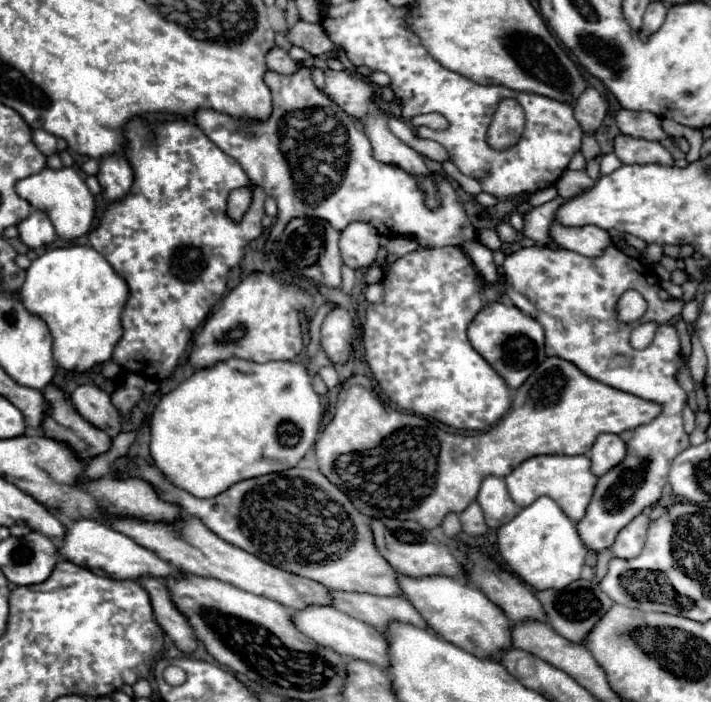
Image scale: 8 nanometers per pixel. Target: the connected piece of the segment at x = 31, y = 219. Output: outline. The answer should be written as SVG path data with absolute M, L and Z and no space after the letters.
M33 210L17 228L19 228L19 238L29 248L41 248L55 240L55 228L47 218L47 214L41 210Z

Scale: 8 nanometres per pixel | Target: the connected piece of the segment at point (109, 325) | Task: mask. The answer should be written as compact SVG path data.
M65 246L53 248L41 254L27 268L27 278L21 286L21 300L29 312L41 316L53 336L53 358L55 362L69 372L85 372L95 364L111 360L113 348L119 342L121 328L121 312L129 300L129 288L125 280L111 268L111 264L89 246Z

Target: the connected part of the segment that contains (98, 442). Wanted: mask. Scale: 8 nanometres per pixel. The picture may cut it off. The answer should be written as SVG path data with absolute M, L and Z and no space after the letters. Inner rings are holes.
M49 382L41 392L45 392L45 396L49 396L49 404L53 404L53 412L49 412L49 416L45 416L45 424L41 424L47 438L69 444L81 460L89 460L111 448L111 438L97 426L89 424L73 408L71 400L59 386Z

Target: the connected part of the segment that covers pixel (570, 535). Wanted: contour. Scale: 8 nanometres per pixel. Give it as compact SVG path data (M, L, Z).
M547 496L537 498L533 504L525 506L509 524L503 524L497 530L497 544L509 568L535 590L561 590L573 580L579 580L585 556L589 552L577 534L577 524L573 524L565 512L561 512L561 508Z

